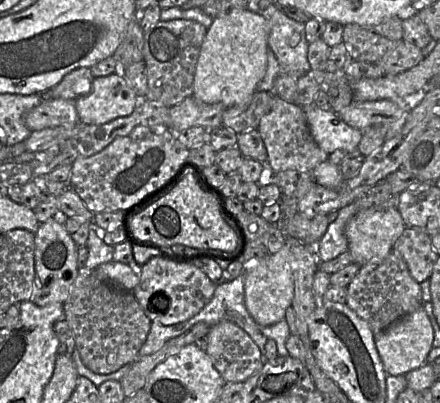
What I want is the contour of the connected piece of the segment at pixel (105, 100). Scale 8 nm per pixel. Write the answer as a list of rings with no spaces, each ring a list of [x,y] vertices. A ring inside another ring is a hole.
[[[119,69],[108,76],[94,77],[90,91],[75,99],[78,121],[100,125],[130,115],[141,100]]]

